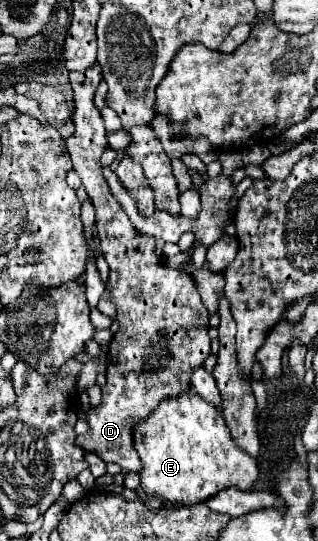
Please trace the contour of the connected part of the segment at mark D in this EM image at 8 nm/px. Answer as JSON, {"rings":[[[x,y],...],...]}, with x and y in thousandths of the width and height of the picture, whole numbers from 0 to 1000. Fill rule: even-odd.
{"rings":[[[308,115],[270,129],[214,137],[233,166],[233,248],[208,259],[233,314],[270,348],[302,384],[302,414],[314,436],[314,462],[346,492],[346,518],[333,540],[371,573],[377,606],[358,617],[333,654],[333,713],[321,717],[321,747],[283,754],[270,765],[283,780],[283,806],[239,810],[264,832],[302,835],[327,854],[365,854],[390,872],[447,869],[447,850],[421,832],[415,787],[465,773],[472,762],[522,736],[597,721],[597,699],[616,680],[642,673],[660,654],[654,573],[616,536],[610,514],[572,495],[535,495],[509,473],[491,470],[484,440],[434,429],[396,392],[346,359],[321,325],[314,288],[340,270],[327,222],[296,196],[296,170],[321,152]]]}

